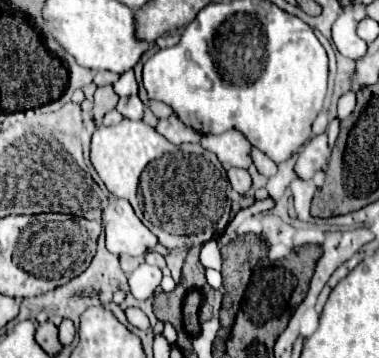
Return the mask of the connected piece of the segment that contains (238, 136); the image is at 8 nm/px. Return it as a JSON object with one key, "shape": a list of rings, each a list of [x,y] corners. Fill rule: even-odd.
{"shape":[[[231,129],[221,135],[203,135],[201,145],[203,149],[213,151],[225,169],[227,167],[247,169],[251,165],[251,143],[237,129]]]}

